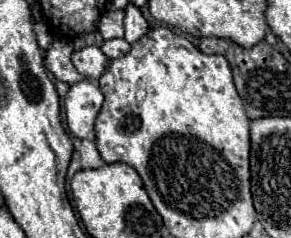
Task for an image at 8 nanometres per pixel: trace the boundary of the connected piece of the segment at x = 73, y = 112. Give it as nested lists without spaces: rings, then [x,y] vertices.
[[[89,80],[77,82],[69,88],[65,96],[65,116],[67,126],[77,138],[95,140],[95,118],[101,110],[103,94],[101,88]]]

